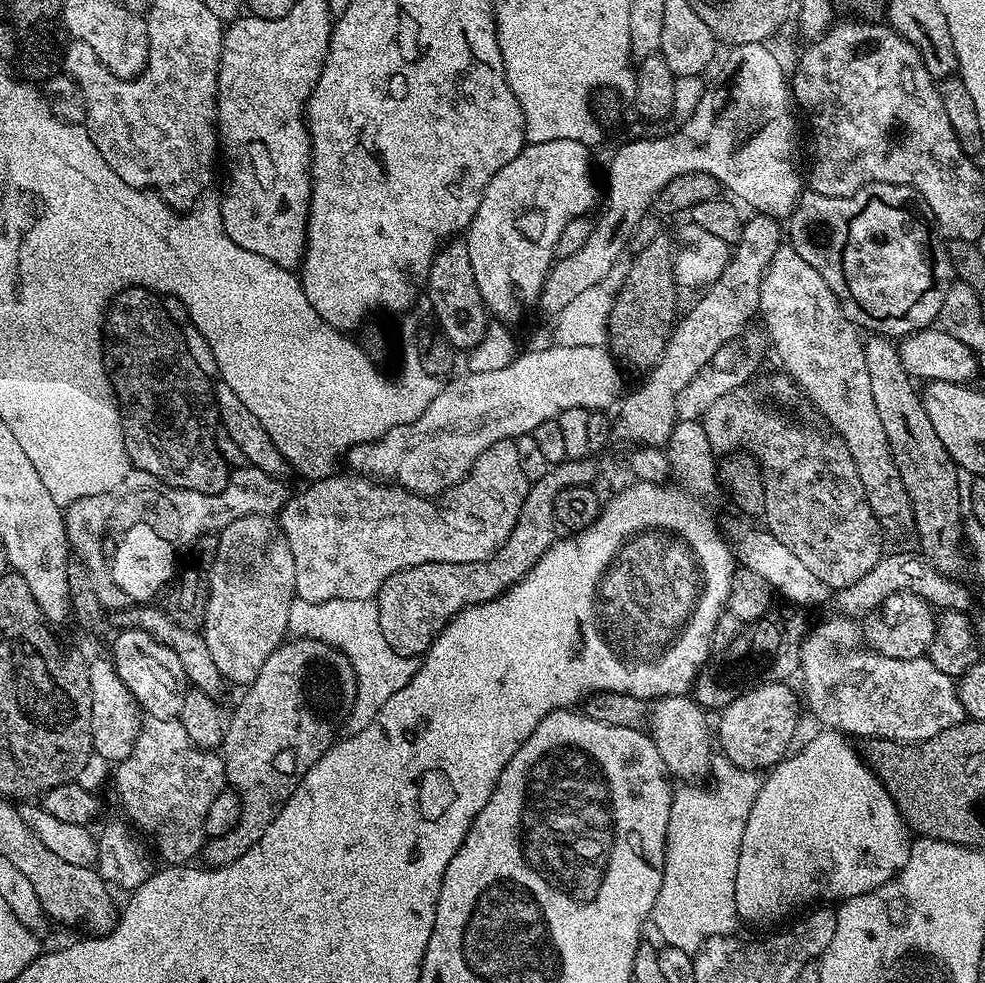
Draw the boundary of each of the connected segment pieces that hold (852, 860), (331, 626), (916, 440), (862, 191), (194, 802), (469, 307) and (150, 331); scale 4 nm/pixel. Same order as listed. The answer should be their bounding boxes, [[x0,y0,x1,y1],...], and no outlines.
[[735,730,913,922],[290,599,421,733],[864,335,964,574],[790,182,886,278],[115,718,226,866],[426,238,490,350],[102,288,230,494]]

